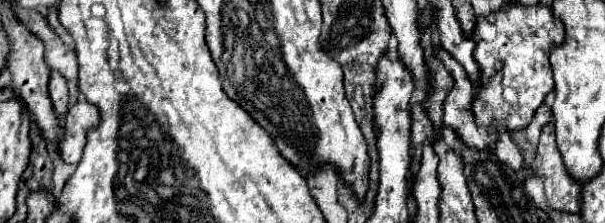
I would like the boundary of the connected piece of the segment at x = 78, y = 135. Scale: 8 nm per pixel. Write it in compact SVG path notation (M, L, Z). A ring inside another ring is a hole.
M76 102L68 114L64 124L64 138L58 142L60 156L66 164L78 164L82 158L82 150L86 144L86 130L98 122L98 108L90 106L90 102Z

